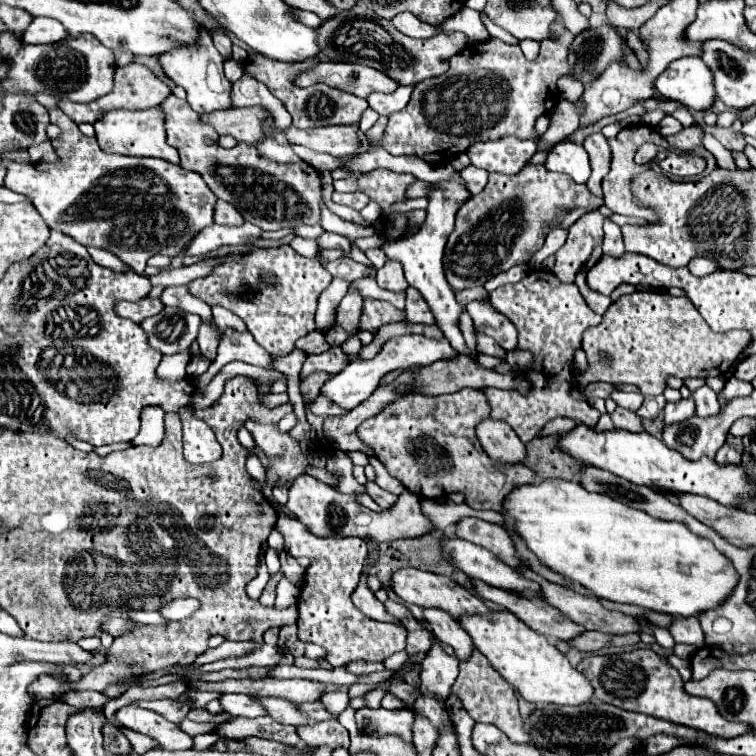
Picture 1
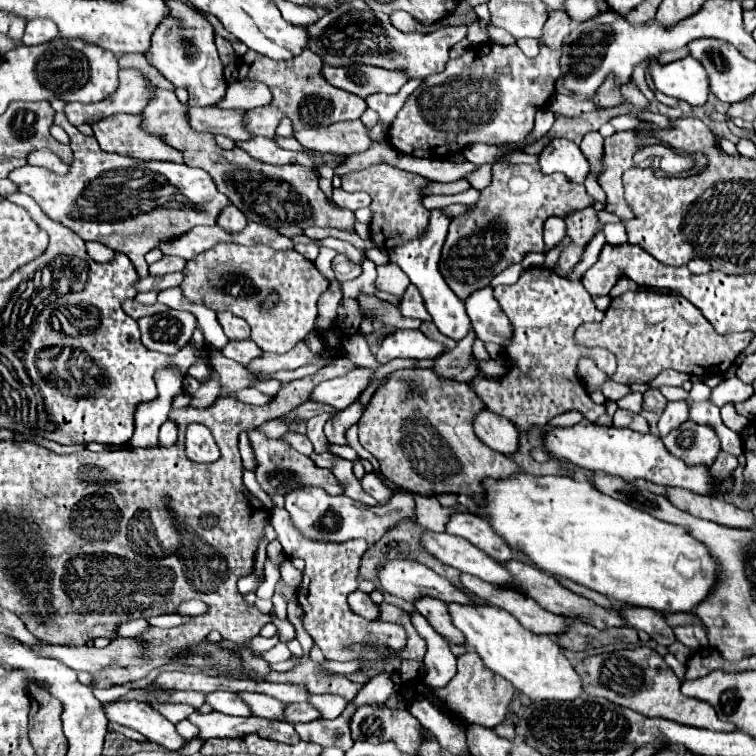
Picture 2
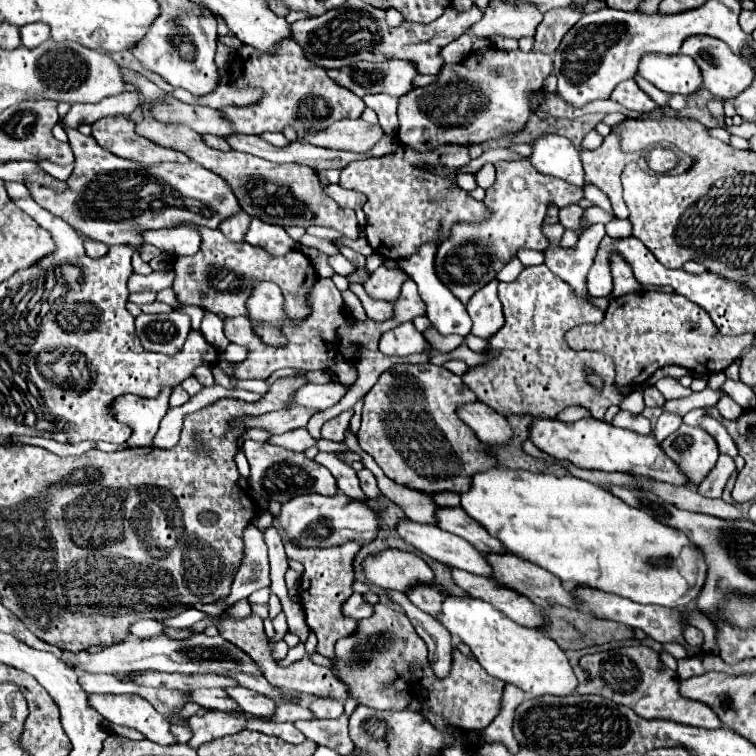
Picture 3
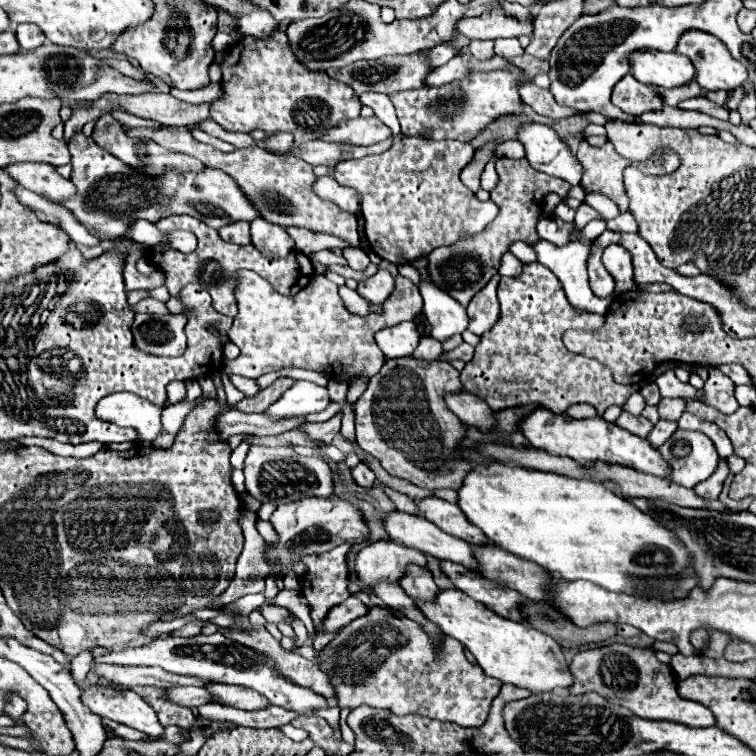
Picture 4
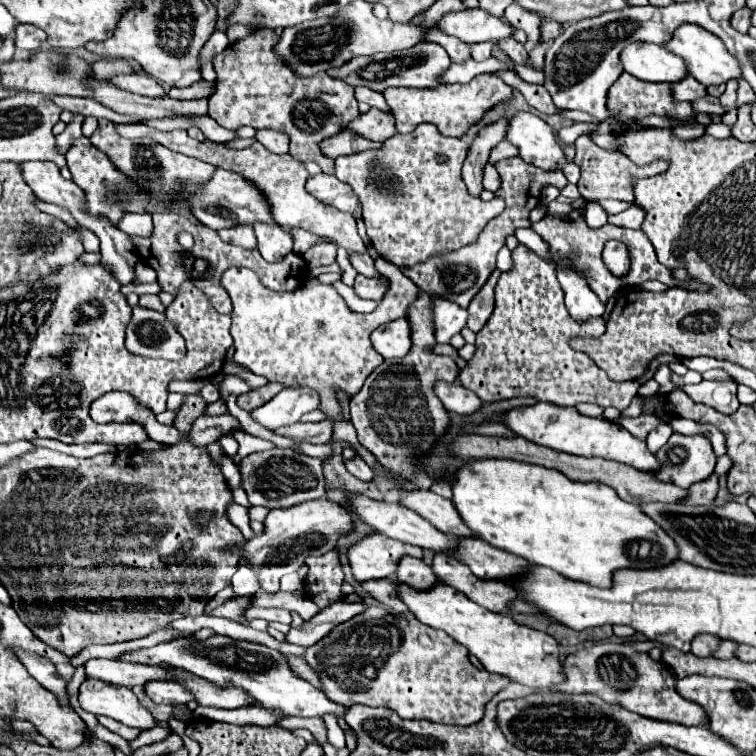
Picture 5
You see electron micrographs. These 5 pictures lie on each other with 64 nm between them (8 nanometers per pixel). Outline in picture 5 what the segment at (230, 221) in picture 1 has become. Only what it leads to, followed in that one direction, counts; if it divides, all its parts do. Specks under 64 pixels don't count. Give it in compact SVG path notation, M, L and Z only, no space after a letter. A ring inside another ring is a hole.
M236 226L230 230L218 232L222 240L228 240L228 244L236 244L240 248L256 248L256 236L252 226Z

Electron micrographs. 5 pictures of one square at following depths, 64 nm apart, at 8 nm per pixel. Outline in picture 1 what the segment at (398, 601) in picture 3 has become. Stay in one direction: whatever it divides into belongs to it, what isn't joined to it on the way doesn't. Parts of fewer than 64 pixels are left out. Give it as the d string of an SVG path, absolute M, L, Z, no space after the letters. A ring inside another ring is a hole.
M434 638L432 648L422 660L422 672L420 672L422 694L446 700L450 694L450 686L458 676L458 662L460 660L456 660L456 656L446 654L442 644Z

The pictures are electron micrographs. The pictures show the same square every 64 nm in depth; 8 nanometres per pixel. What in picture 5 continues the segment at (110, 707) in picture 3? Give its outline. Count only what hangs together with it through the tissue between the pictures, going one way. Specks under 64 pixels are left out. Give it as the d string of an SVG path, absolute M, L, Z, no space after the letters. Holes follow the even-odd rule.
M86 678L80 684L78 702L82 710L90 714L110 716L122 722L124 726L134 726L140 730L154 728L152 714L138 702L138 698L126 686L96 678Z

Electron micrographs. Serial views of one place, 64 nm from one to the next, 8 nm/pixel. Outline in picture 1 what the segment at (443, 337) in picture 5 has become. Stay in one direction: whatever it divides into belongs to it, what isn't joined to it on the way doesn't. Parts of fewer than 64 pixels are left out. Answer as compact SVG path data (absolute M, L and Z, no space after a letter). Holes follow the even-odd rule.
M454 178L450 182L438 182L434 184L434 190L428 194L430 206L426 208L428 216L426 222L422 224L420 232L416 232L410 238L398 240L398 242L384 242L382 250L386 252L386 256L390 260L396 260L402 264L406 280L410 286L414 286L424 300L428 302L434 318L436 318L436 326L444 332L444 338L452 344L452 348L456 352L464 350L464 336L460 330L460 316L462 316L462 306L456 302L456 296L452 292L452 288L448 286L446 278L444 278L444 270L442 270L442 254L444 254L444 246L448 236L454 230L454 218L458 208L470 198L470 192L466 188L466 182L462 178Z

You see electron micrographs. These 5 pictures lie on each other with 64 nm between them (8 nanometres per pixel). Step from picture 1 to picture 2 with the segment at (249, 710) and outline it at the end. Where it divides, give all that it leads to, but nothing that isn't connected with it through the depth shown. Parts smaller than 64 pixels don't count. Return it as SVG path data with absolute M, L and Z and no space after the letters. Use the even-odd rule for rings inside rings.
M208 692L206 694L206 704L210 704L214 710L222 714L232 714L232 716L250 716L248 706L234 694L234 692Z

